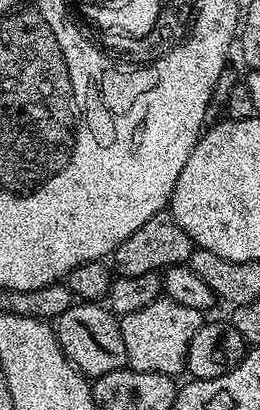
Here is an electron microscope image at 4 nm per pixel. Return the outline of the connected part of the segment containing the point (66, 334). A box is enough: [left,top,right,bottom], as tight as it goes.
[55,303,127,379]

